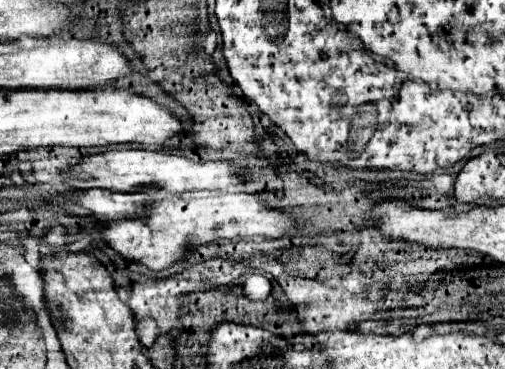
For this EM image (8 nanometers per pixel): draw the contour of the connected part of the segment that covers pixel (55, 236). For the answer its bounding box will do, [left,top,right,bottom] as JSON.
[42,227,66,247]

